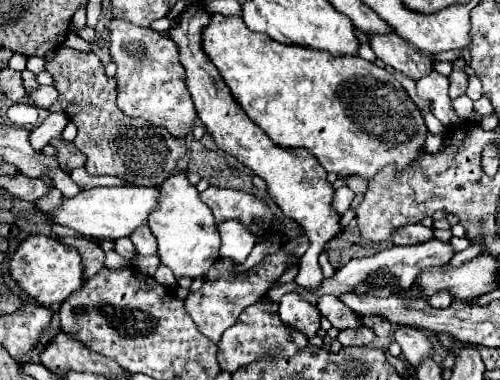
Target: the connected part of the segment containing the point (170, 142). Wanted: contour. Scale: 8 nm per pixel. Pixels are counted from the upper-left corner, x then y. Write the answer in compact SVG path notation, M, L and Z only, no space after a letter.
M61 46L55 52L55 58L47 64L45 68L47 72L53 74L55 78L55 88L59 90L59 100L49 108L49 112L65 112L69 116L71 122L75 122L79 134L73 140L73 144L87 156L85 162L85 170L89 176L117 176L121 180L125 180L127 184L135 184L135 186L159 186L167 176L171 176L171 172L175 170L177 162L185 156L187 152L187 142L185 138L175 138L169 134L167 128L163 126L155 126L147 120L139 120L139 118L131 118L127 114L123 114L117 106L117 80L109 78L105 74L105 66L101 64L97 54L83 54L79 50Z

